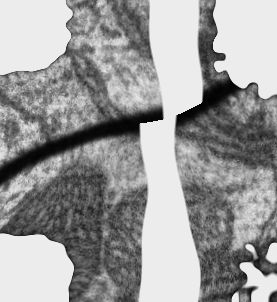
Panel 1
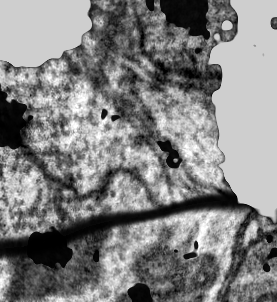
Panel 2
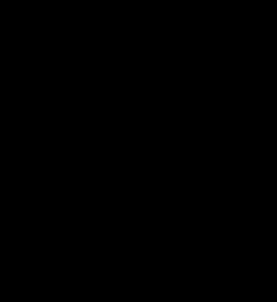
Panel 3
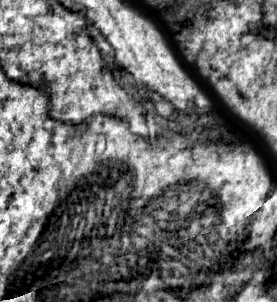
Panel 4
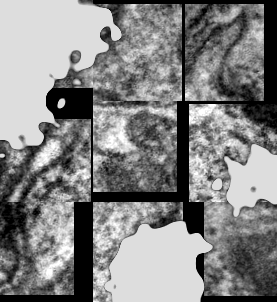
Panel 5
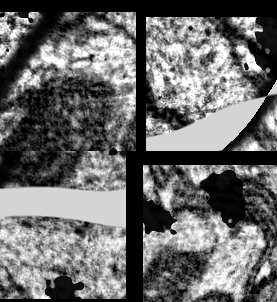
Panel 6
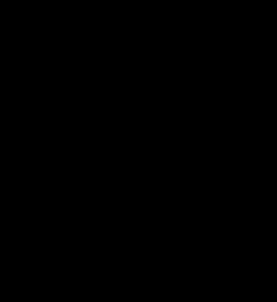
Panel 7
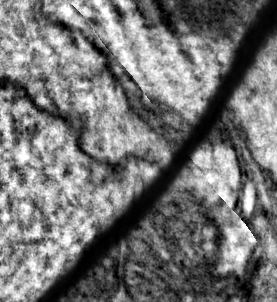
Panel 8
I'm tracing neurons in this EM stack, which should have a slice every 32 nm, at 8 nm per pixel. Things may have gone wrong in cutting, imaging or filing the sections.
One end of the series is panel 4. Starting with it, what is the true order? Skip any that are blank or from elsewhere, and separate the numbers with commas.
4, 8, 1, 6, 5, 2

